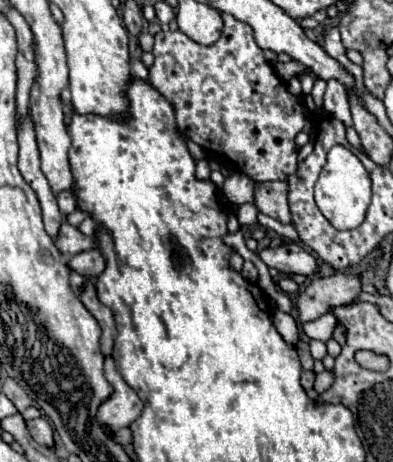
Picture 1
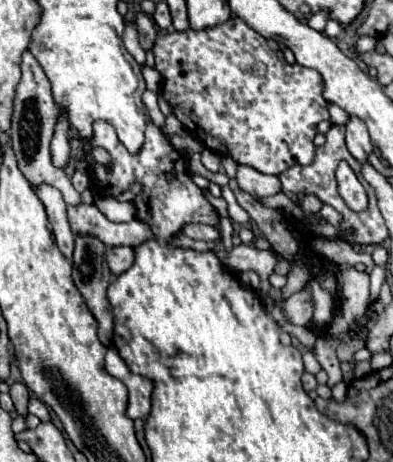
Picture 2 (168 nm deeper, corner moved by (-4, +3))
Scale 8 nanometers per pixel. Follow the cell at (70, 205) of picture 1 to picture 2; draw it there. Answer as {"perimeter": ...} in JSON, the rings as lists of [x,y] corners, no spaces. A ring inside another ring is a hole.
{"perimeter":[[[28,51],[22,55],[20,67],[22,67],[22,79],[16,87],[14,111],[12,111],[12,121],[10,121],[10,143],[12,143],[12,151],[16,155],[16,161],[18,161],[18,169],[22,171],[22,175],[28,179],[28,183],[32,187],[38,187],[42,183],[56,187],[64,195],[64,201],[68,205],[94,201],[94,197],[88,189],[80,195],[72,187],[72,181],[66,175],[66,171],[52,163],[50,141],[54,135],[54,125],[58,121],[58,109],[56,109],[56,103],[52,101],[52,89],[48,85],[48,77],[44,77],[44,71],[40,69],[40,65],[36,65],[36,59]]]}

